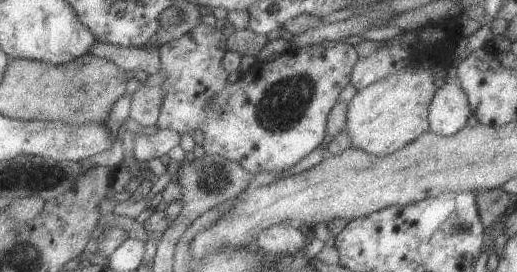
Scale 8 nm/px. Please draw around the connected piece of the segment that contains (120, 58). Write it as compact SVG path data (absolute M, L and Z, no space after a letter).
M97 41L90 54L98 58L113 60L114 64L125 71L142 70L149 77L159 75L162 71L162 57L159 46L146 46L146 48L123 47L112 43Z

